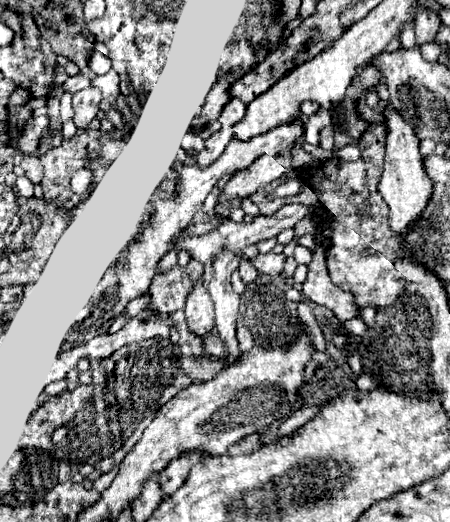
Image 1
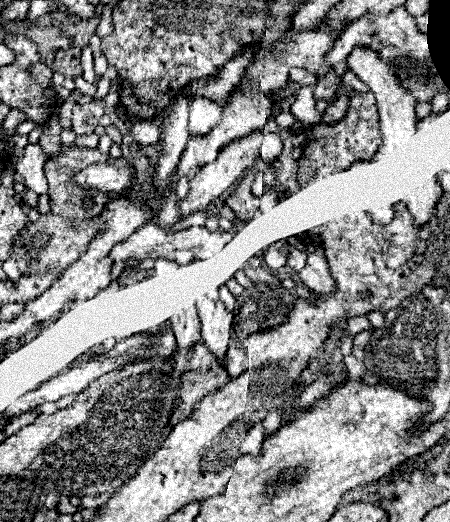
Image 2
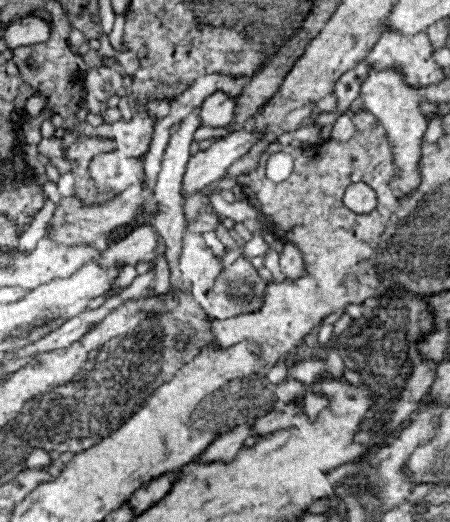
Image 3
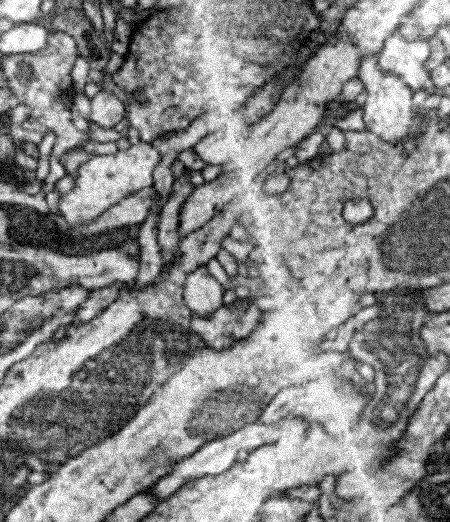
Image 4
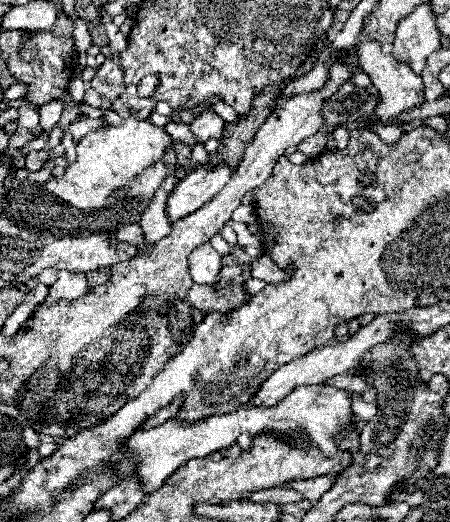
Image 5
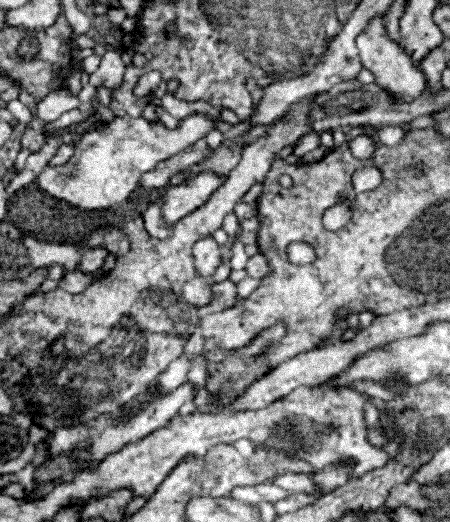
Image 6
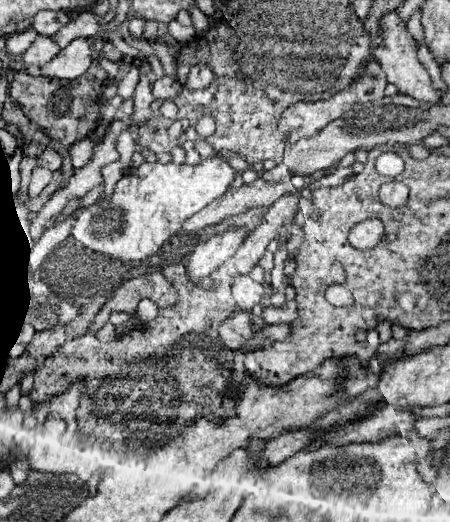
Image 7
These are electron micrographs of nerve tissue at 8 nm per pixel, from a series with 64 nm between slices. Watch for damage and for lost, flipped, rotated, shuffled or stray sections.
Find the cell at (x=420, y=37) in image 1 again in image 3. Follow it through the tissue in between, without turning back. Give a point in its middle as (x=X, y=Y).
(x=438, y=33)

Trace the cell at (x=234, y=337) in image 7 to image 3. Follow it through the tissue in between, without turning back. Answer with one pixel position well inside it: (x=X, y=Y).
(x=243, y=292)

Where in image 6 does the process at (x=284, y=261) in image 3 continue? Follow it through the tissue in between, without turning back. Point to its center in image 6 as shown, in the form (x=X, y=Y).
(x=258, y=268)

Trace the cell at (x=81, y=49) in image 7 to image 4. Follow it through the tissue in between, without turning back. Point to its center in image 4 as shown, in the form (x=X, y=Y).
(x=24, y=39)

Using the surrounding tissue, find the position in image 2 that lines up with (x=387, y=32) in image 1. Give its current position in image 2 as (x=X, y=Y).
(x=377, y=2)

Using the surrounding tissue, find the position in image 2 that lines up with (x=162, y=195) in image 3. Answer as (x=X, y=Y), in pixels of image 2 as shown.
(x=157, y=227)

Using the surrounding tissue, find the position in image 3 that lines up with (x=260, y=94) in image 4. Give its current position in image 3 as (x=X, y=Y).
(x=263, y=78)

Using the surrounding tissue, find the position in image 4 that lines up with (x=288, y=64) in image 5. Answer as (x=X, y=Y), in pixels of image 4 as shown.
(x=280, y=68)

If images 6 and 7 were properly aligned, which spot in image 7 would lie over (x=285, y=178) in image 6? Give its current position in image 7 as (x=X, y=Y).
(x=312, y=198)

